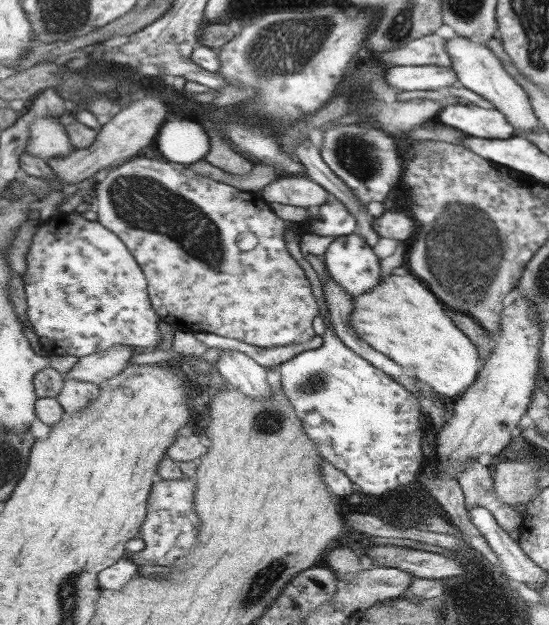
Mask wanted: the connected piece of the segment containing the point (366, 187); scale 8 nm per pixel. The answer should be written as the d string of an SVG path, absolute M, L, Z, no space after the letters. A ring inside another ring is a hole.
M364 122L344 123L322 131L321 142L322 147L318 150L322 160L362 205L368 200L382 201L401 176L396 142L380 128Z

